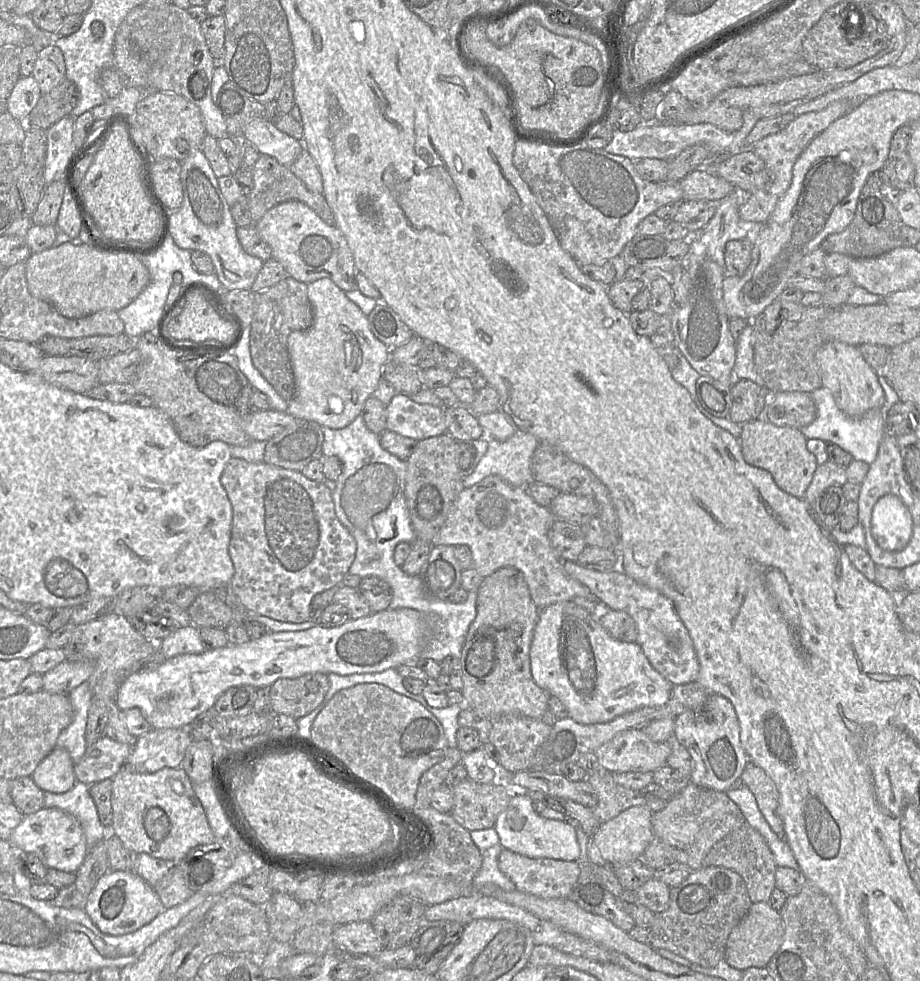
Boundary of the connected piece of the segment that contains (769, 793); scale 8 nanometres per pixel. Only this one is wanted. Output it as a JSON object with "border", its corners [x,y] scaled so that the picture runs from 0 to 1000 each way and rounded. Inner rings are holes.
{"border":[[[817,777],[811,780],[804,793],[820,810],[824,824],[837,844],[847,853],[852,854],[851,838],[845,830],[847,808],[841,796],[828,783]]]}

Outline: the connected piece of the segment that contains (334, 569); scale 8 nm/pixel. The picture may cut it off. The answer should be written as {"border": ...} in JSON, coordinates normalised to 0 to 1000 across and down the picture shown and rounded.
{"border":[[[254,466],[246,473],[239,489],[252,515],[249,566],[255,582],[250,595],[261,617],[268,624],[304,634],[337,632],[340,610],[372,595],[387,566],[387,551],[365,526],[361,502],[352,492],[336,489],[327,481]]]}

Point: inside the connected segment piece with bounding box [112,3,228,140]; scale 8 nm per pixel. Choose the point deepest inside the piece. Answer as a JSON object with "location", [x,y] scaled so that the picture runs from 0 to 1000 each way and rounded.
{"location":[168,50]}

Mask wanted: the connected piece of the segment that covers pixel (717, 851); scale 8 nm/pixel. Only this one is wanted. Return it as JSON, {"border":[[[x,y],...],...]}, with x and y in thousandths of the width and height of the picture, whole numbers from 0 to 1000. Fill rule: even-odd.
{"border":[[[813,839],[793,848],[775,861],[764,877],[765,883],[785,883],[801,889],[809,897],[817,920],[835,919],[842,905],[845,882],[829,852]]]}

